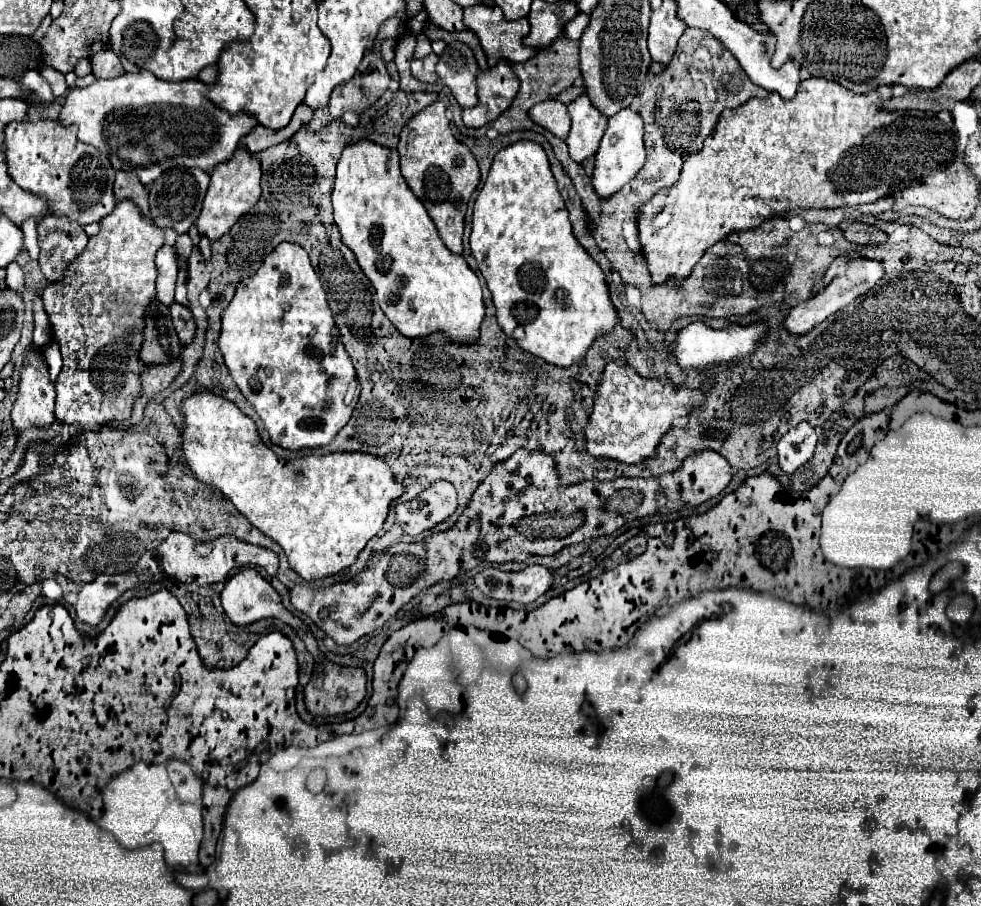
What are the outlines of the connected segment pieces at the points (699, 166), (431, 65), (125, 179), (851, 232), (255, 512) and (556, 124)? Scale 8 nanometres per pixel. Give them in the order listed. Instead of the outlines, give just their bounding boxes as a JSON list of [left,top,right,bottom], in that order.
[[639,77,957,283],[411,53,437,83],[115,171,149,215],[839,219,887,245],[177,389,403,581],[529,99,571,139]]

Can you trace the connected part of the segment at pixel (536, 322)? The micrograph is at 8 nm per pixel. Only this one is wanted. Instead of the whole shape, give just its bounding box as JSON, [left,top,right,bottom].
[471,141,619,367]

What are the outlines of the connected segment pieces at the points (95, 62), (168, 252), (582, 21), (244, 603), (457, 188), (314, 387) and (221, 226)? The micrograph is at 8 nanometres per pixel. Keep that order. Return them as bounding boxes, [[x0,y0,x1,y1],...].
[[91,51,125,79],[155,245,179,305],[565,13,589,39],[221,569,307,633],[397,101,479,255],[219,243,361,451],[197,145,261,241]]

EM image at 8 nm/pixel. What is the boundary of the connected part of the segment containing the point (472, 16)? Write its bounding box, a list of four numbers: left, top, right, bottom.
[463,5,537,67]

